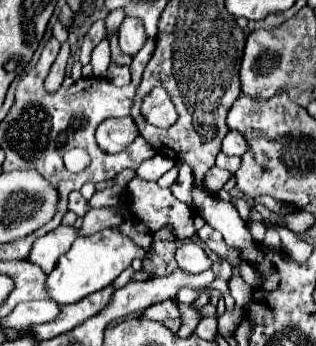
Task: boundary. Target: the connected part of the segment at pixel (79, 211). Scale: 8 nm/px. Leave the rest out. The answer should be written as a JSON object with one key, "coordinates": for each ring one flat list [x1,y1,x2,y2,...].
{"coordinates":[[72,191,70,197,68,197,68,207,78,215,78,217,84,217,84,213,88,211,88,203,86,199,80,195,80,191]]}

